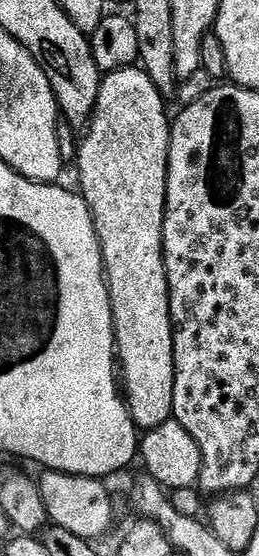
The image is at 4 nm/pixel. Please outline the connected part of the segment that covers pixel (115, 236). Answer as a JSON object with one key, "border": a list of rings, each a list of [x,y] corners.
{"border":[[[128,66],[108,71],[102,77],[99,100],[80,139],[75,163],[75,169],[81,173],[79,193],[89,205],[101,241],[105,280],[109,284],[109,299],[113,304],[113,332],[119,370],[123,375],[123,394],[133,421],[145,432],[159,428],[159,424],[173,418],[175,400],[175,344],[163,252],[171,129],[171,114],[165,111],[165,102],[159,88],[155,88],[151,76],[143,68]]]}

